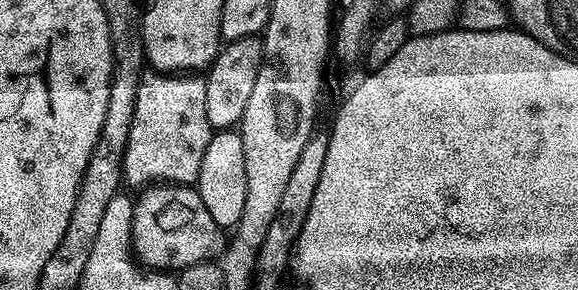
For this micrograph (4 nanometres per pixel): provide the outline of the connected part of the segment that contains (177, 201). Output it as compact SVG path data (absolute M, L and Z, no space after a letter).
M165 184L149 188L142 195L142 198L137 198L134 207L134 245L135 252L145 266L159 271L181 271L192 263L212 261L221 258L225 253L228 244L227 230L221 229L216 219L208 215L208 207L204 207L204 199L200 199L197 188Z

